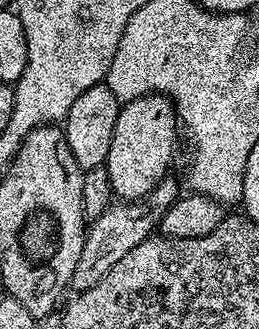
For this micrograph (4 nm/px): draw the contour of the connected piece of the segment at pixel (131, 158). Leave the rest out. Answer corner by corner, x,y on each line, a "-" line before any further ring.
150,93
146,97
132,99
119,108
116,131
112,131
112,143
108,147
105,164
115,198
123,202
141,202
162,180
168,177
166,168
174,157
174,144
178,141
178,133
180,137
178,113
174,110
173,101
164,93

